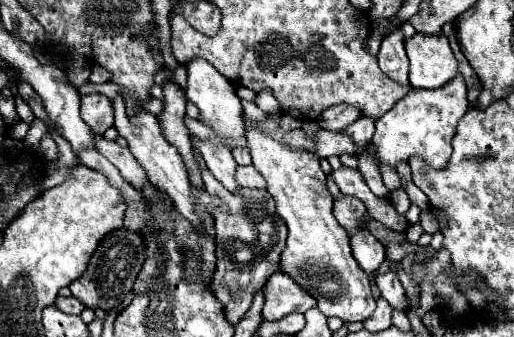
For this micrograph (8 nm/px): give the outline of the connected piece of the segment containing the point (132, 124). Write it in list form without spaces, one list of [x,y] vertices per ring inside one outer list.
[[[118,95],[116,99],[112,99],[112,109],[114,109],[114,127],[116,127],[118,135],[122,135],[122,137],[128,141],[130,153],[132,153],[132,155],[136,157],[136,161],[140,161],[140,165],[144,167],[144,171],[146,171],[150,183],[156,185],[158,189],[164,189],[164,191],[174,199],[174,205],[176,205],[178,213],[180,213],[182,217],[186,217],[194,227],[202,229],[202,221],[200,221],[200,217],[194,213],[196,201],[202,201],[202,203],[208,207],[208,211],[212,211],[216,205],[222,205],[222,207],[224,207],[224,203],[222,203],[220,199],[216,199],[216,197],[210,197],[210,195],[206,193],[206,189],[192,187],[192,183],[188,181],[188,171],[186,171],[186,167],[184,167],[184,161],[182,161],[180,153],[176,151],[176,147],[168,145],[168,141],[162,137],[158,119],[156,119],[152,113],[148,113],[148,111],[144,111],[144,109],[138,107],[138,109],[134,109],[132,115],[128,115],[122,95]]]

